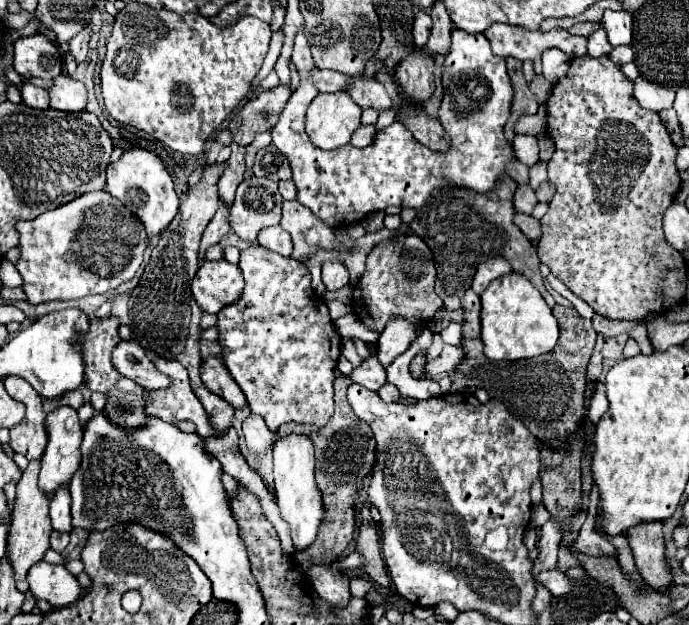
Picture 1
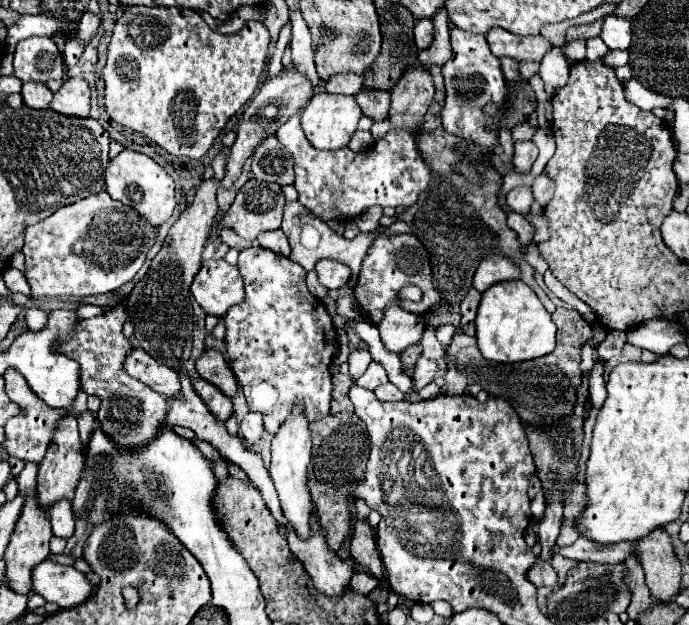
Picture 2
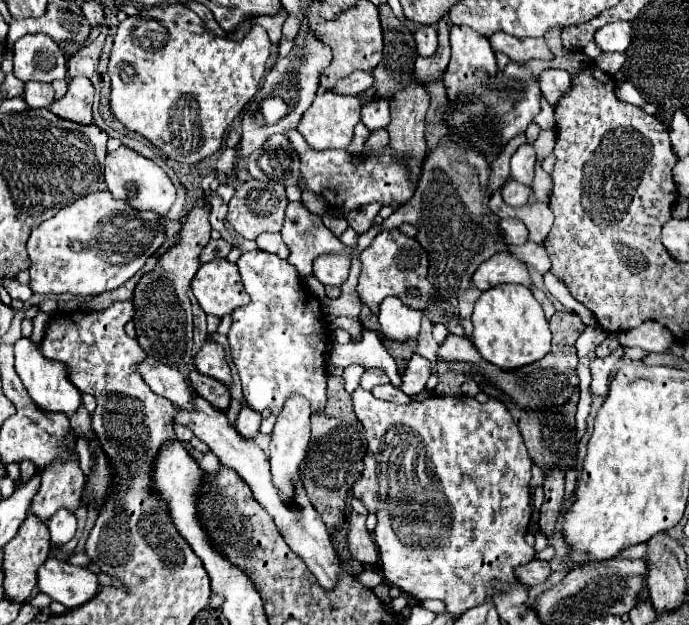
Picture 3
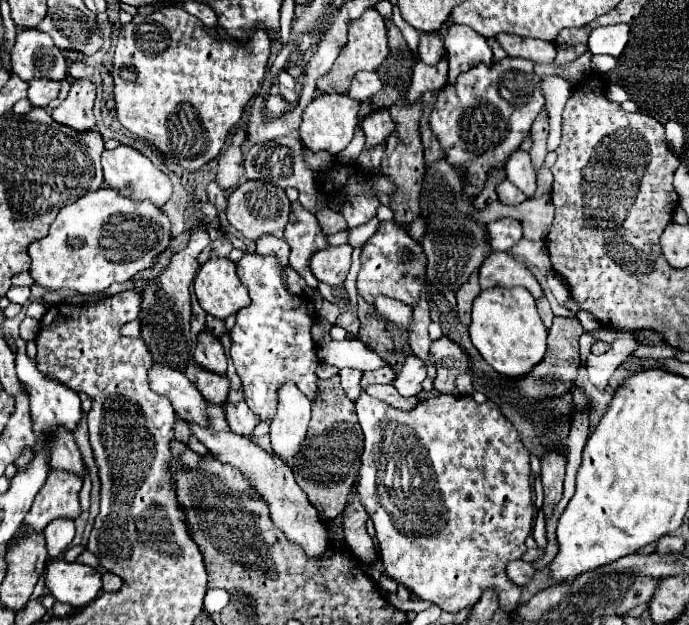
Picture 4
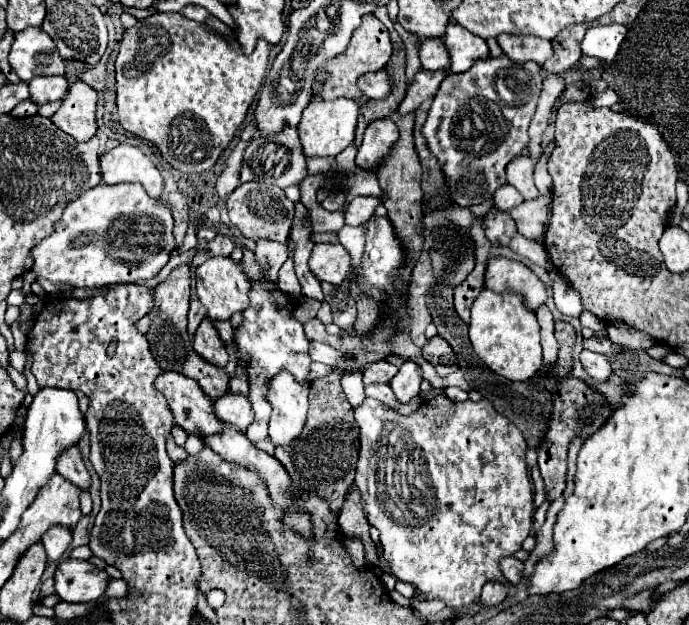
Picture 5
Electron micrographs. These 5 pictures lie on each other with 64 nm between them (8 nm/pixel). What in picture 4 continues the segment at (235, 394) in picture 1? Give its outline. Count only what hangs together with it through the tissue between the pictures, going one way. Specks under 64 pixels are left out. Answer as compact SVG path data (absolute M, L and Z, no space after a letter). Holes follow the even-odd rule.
M204 328L198 336L198 344L194 348L194 360L204 366L210 372L216 374L226 374L226 352L222 342L208 330Z

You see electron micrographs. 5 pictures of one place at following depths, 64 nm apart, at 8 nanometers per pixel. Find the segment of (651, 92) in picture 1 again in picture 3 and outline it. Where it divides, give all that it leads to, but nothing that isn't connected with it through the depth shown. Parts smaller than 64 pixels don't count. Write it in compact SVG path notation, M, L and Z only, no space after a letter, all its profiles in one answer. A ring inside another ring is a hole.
M616 82L616 98L634 106L644 106L646 100L630 82Z

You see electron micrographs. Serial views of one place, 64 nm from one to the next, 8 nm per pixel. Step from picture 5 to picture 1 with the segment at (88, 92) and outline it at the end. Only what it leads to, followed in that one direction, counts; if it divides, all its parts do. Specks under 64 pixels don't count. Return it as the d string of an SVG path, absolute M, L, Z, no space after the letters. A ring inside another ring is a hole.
M60 76L50 88L50 108L62 112L86 110L86 86L70 76Z

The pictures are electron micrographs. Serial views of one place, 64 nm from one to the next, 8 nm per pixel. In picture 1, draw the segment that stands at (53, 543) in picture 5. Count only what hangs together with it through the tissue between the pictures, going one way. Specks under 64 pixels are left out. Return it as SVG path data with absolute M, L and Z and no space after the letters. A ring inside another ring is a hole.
M60 488L50 502L50 518L52 518L52 528L58 532L70 532L70 496L68 488Z

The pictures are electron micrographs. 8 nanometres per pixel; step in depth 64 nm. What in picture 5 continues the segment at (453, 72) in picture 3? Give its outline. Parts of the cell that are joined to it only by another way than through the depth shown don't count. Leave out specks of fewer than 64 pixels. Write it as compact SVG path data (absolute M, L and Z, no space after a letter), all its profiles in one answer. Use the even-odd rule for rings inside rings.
M450 24L442 36L448 52L450 52L450 72L464 72L472 66L472 62L488 56L488 46L480 36L474 36L460 24Z

